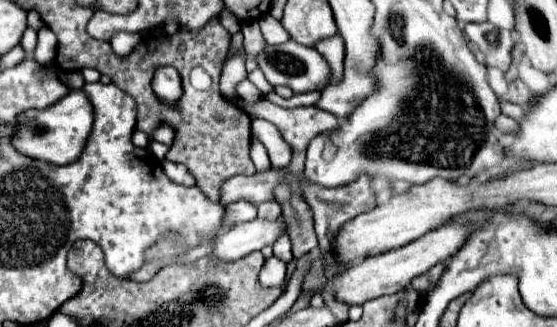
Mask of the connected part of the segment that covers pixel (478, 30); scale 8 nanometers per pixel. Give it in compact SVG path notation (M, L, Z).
M490 22L482 24L466 24L464 28L470 42L474 42L480 52L488 58L488 66L496 66L502 72L508 70L512 62L512 40L508 30L498 30Z

